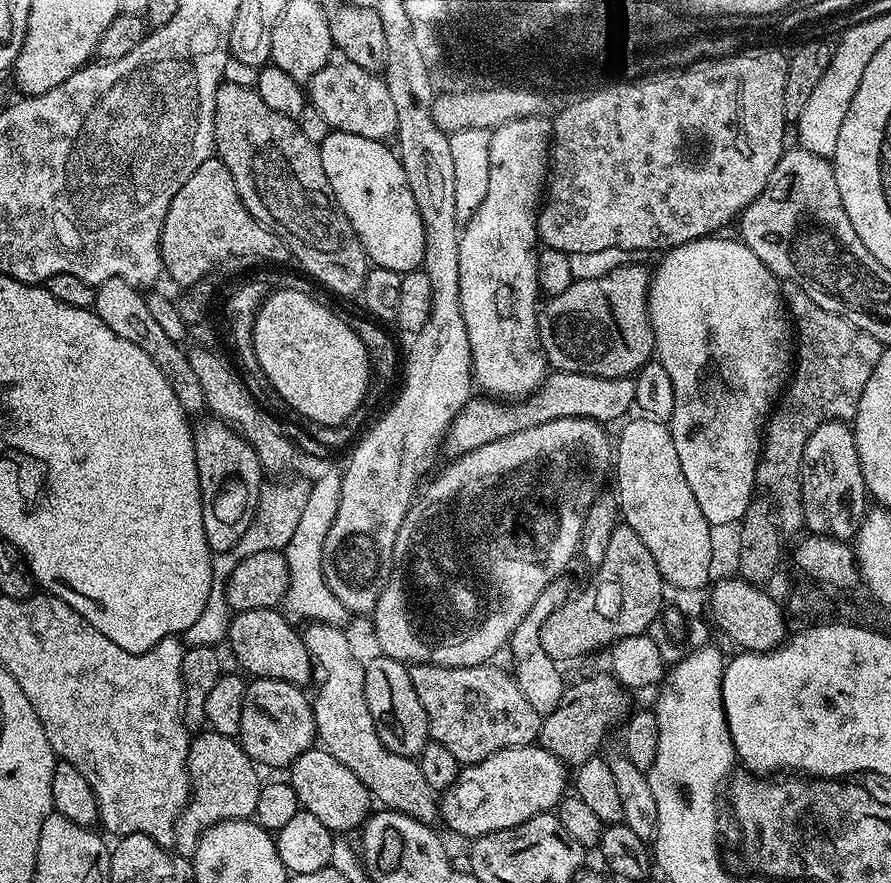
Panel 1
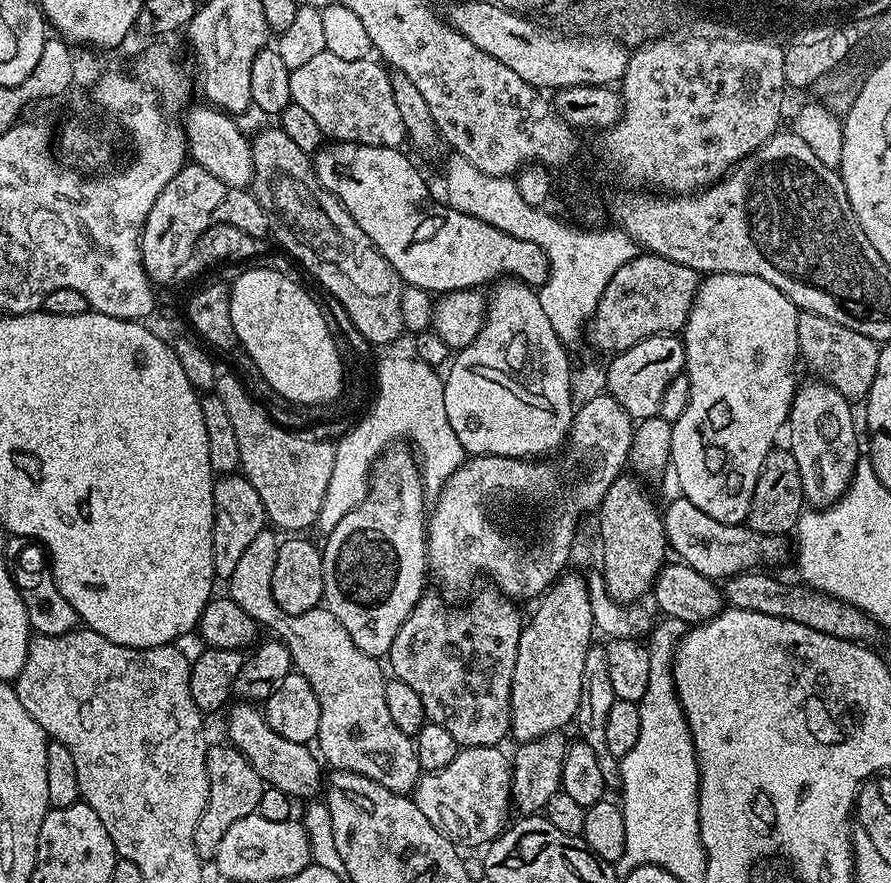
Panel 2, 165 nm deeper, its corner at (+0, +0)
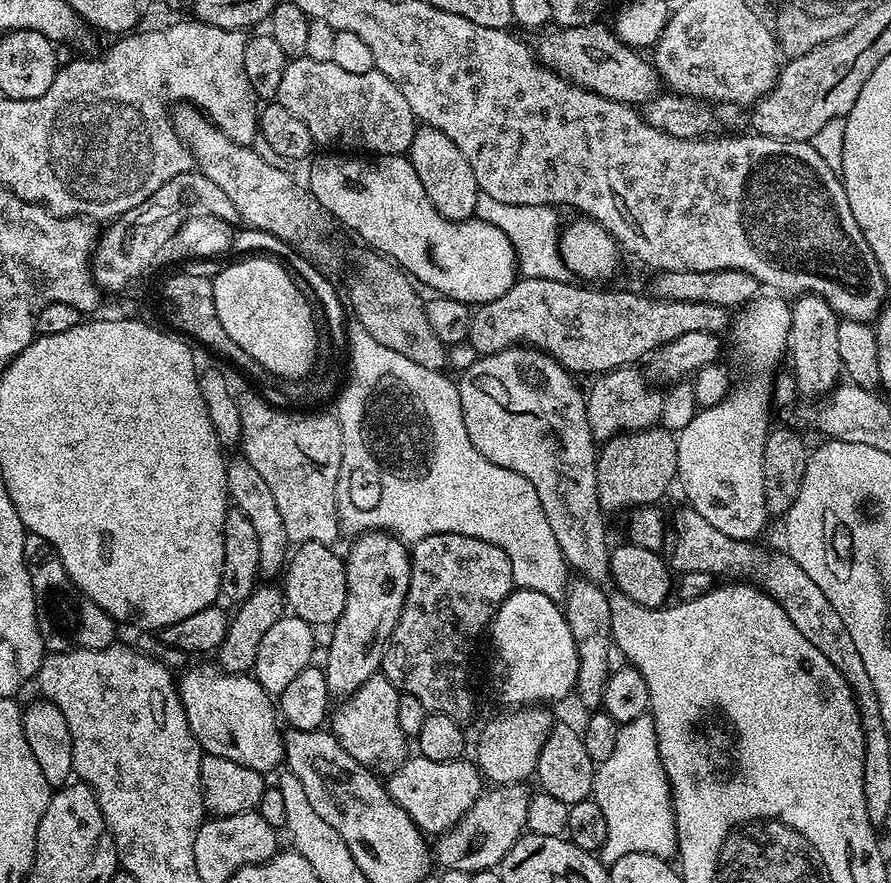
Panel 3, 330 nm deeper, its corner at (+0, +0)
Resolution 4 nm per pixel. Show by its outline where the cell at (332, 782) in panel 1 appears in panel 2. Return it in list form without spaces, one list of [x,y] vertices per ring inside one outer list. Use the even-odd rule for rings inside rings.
[[[236,702],[227,709],[227,712],[229,736],[227,739],[233,748],[237,748],[245,756],[250,766],[258,770],[267,787],[282,790],[293,798],[312,796],[319,788],[321,791],[321,761],[309,745],[290,742],[290,738],[282,738],[282,734],[274,734],[274,730],[264,718],[263,711],[255,703]]]

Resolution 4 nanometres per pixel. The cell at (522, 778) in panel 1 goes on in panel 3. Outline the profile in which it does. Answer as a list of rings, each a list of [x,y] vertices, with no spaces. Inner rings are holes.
[[[412,754],[397,772],[387,777],[386,787],[390,798],[402,806],[406,814],[410,814],[421,832],[443,834],[451,832],[470,806],[474,806],[482,791],[482,777],[480,769],[468,758],[454,762],[430,762],[430,758]]]

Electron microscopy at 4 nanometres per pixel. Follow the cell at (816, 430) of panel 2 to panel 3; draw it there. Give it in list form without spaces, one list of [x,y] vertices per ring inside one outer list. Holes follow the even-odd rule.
[[[800,294],[795,297],[791,305],[792,317],[790,318],[790,334],[788,335],[788,352],[792,356],[792,376],[796,379],[796,388],[804,398],[819,398],[827,396],[836,387],[842,376],[842,365],[838,354],[838,326],[841,317],[820,296]]]

